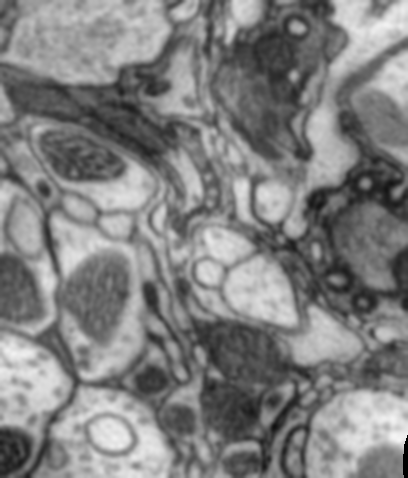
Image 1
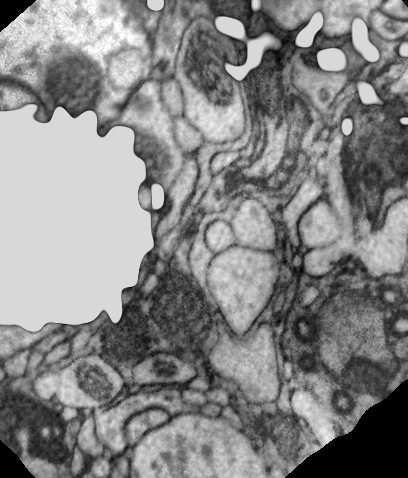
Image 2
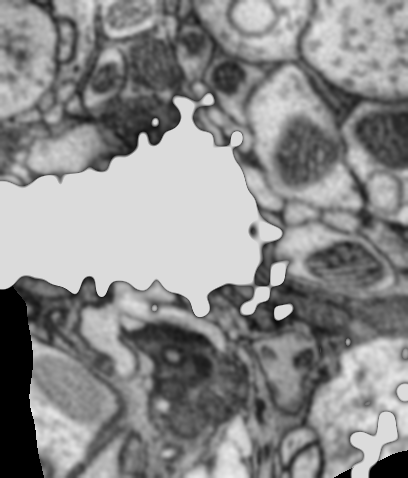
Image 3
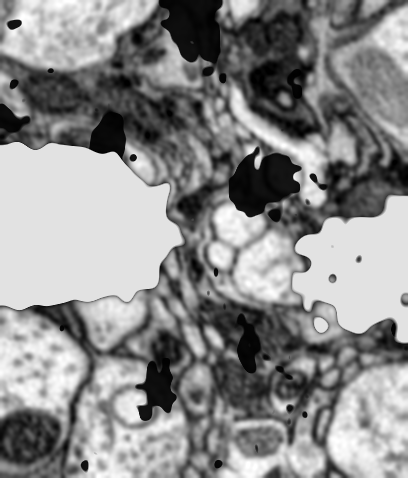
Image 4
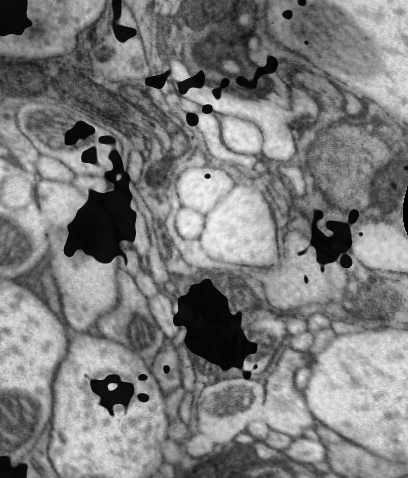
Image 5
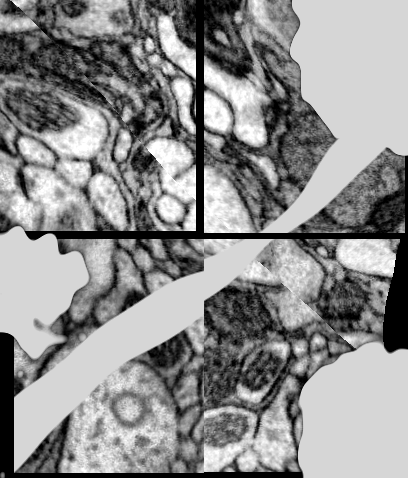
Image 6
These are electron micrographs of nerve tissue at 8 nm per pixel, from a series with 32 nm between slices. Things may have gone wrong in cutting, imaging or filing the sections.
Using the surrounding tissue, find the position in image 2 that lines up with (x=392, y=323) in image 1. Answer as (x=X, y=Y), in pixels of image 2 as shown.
(x=313, y=400)

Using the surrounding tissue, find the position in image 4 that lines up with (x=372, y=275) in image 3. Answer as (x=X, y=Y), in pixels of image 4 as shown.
(x=70, y=137)

